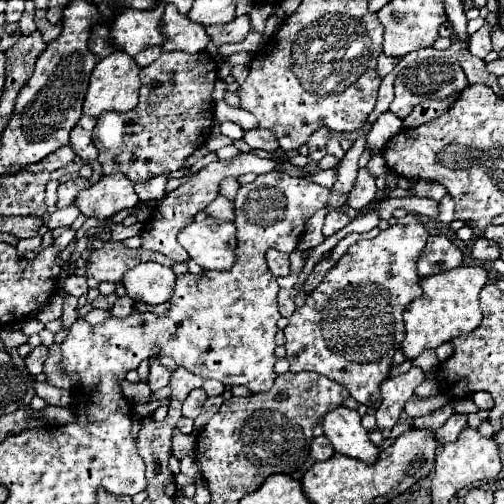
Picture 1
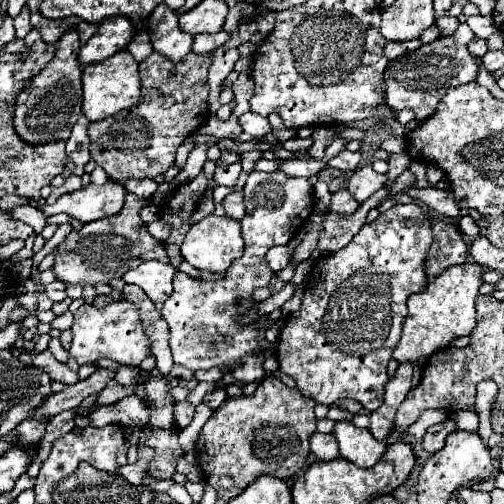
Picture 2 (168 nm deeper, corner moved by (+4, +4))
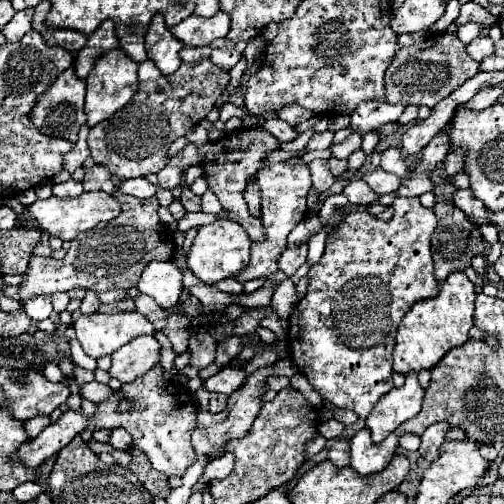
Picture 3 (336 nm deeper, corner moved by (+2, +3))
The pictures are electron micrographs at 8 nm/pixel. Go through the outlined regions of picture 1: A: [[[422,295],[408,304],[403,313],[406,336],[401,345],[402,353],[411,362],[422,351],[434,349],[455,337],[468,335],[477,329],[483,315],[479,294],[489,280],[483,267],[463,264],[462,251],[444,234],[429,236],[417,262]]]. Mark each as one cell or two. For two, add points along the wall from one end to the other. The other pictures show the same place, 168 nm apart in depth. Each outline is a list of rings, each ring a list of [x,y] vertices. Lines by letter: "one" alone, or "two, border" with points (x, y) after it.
A: two, border (462, 264), (444, 273), (432, 274), (421, 278)

